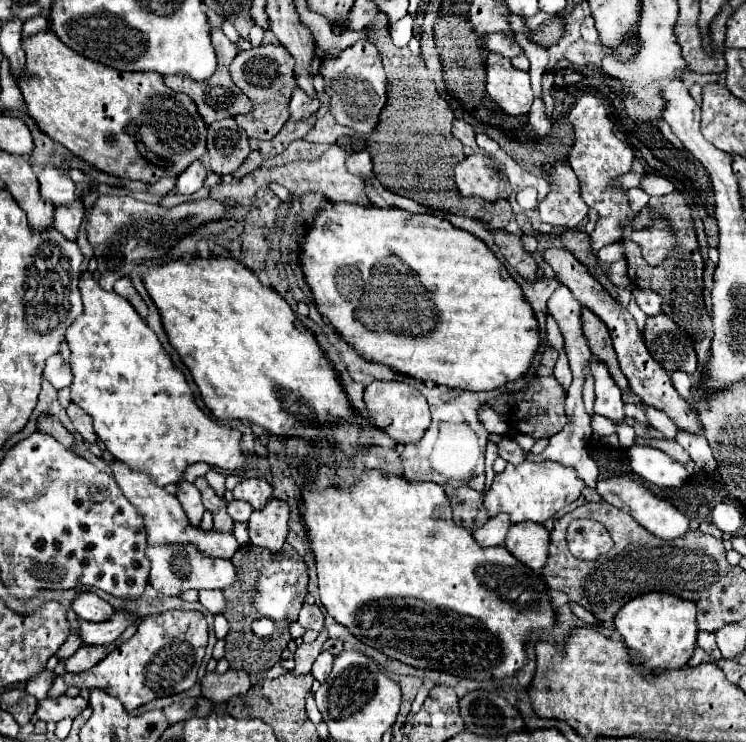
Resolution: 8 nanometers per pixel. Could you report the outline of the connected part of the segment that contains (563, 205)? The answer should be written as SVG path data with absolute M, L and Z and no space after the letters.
M568 161L544 163L540 173L552 187L548 197L538 205L540 219L554 227L576 229L576 225L586 217L588 205L580 199L580 187L572 165Z

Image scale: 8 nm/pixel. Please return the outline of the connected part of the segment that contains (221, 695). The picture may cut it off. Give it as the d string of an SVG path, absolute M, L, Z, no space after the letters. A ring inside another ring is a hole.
M228 669L226 673L206 673L202 677L202 695L214 703L226 703L228 699L246 693L252 687L248 673L240 669Z

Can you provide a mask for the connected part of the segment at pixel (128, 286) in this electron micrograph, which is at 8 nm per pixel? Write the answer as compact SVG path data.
M122 277L120 281L116 281L114 291L116 291L116 293L120 293L122 297L126 297L126 299L134 305L134 309L140 313L140 317L144 317L144 319L146 319L146 315L148 315L148 305L144 303L144 299L142 299L142 297L138 295L138 291L134 289L134 285L132 285L130 277Z

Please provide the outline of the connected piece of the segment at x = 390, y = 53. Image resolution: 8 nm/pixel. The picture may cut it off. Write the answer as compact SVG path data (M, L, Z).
M372 39L372 43L380 51L384 71L386 71L386 87L388 87L386 105L380 113L380 121L378 121L376 129L368 135L368 153L372 157L374 175L378 177L378 181L386 189L390 189L398 195L410 197L410 199L414 199L426 207L440 209L444 213L476 217L476 219L482 219L484 223L492 225L494 229L504 229L504 225L512 217L512 209L510 209L510 203L506 199L500 199L494 203L490 203L486 199L478 199L478 197L464 199L464 195L460 195L460 191L456 189L454 167L456 167L456 163L460 163L460 159L464 159L462 143L456 143L450 135L450 129L452 129L452 123L456 117L454 117L454 111L448 105L448 101L444 97L440 97L440 93L436 91L436 85L428 79L424 61L416 55L408 55L406 49L398 49L392 43L392 39Z

